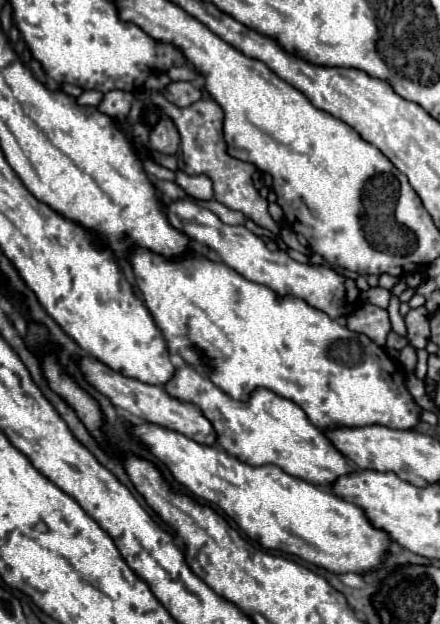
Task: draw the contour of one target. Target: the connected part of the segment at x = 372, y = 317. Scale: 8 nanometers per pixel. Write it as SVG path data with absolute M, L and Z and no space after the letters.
M364 304L347 316L347 327L354 332L366 334L378 346L384 346L386 336L390 332L388 312L374 306L374 304Z

